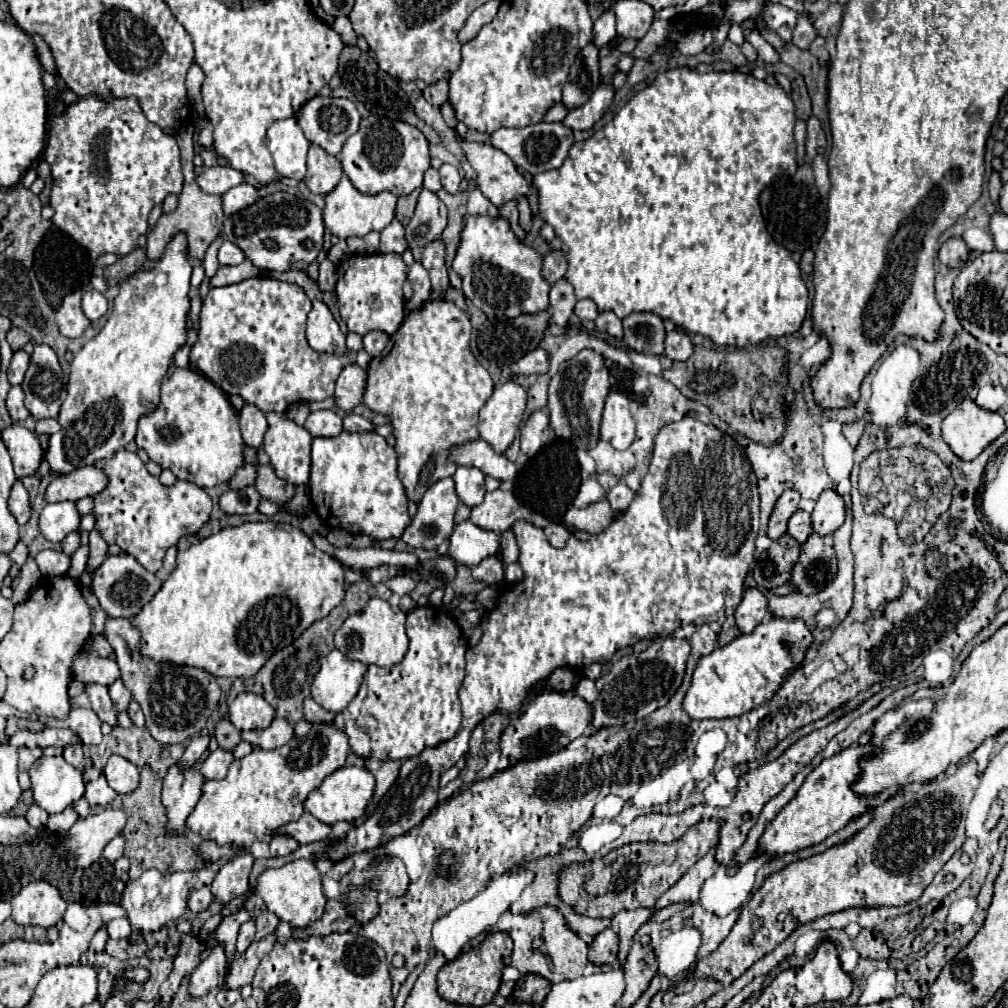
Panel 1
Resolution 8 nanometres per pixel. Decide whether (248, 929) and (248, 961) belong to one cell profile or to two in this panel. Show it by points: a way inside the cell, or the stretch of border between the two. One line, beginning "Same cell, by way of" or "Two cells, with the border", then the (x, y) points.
Two cells, with the border (238, 956), (241, 956), (241, 954), (243, 954), (243, 952), (245, 952), (245, 950), (249, 948), (249, 946), (254, 942), (254, 940)

